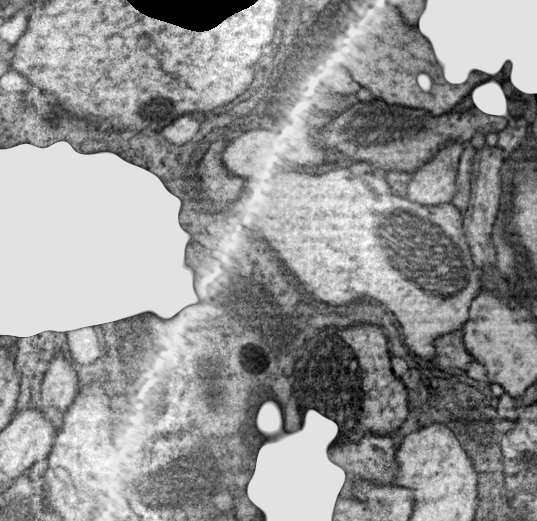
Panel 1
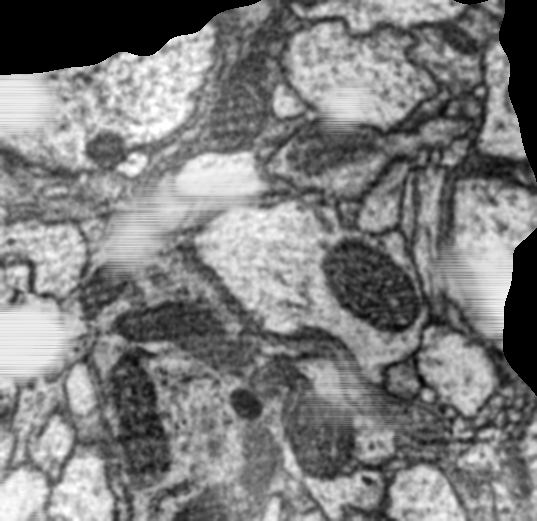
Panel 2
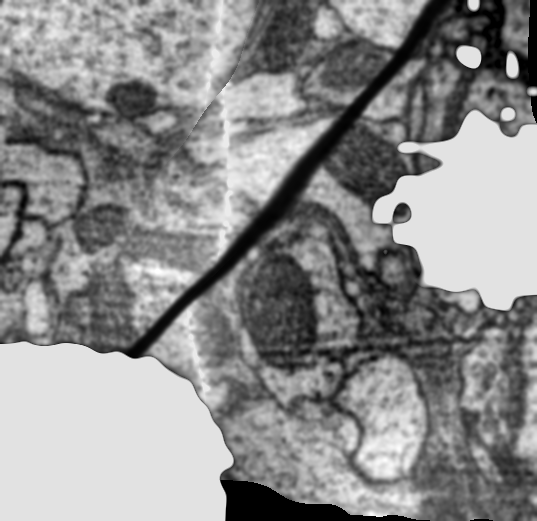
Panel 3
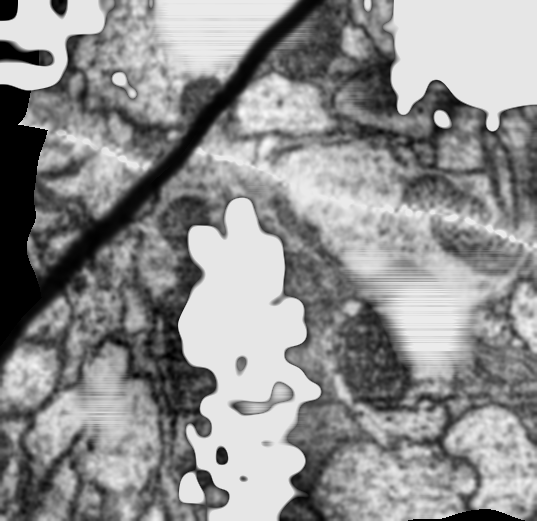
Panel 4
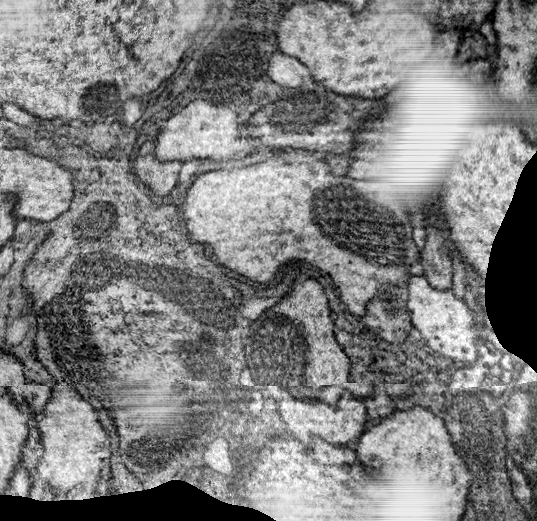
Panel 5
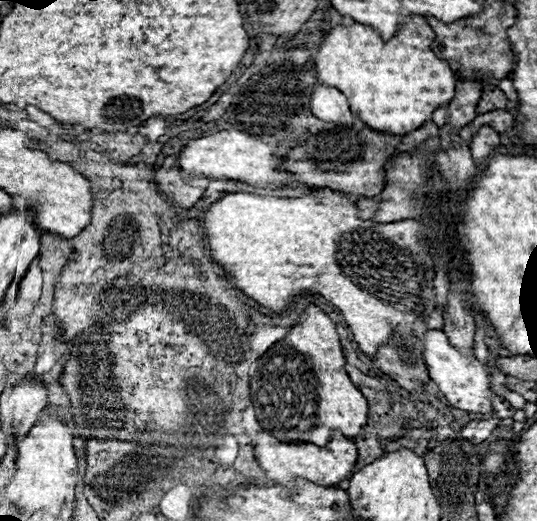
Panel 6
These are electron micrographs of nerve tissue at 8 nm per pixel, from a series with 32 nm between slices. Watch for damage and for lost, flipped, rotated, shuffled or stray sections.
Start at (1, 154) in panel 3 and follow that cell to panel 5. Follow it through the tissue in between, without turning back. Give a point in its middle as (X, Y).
(44, 189)

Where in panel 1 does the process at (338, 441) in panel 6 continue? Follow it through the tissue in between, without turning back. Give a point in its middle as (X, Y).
(374, 459)

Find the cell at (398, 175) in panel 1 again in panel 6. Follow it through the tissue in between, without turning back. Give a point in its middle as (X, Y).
(367, 208)

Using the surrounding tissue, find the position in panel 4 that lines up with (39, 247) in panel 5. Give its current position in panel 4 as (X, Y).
(134, 246)

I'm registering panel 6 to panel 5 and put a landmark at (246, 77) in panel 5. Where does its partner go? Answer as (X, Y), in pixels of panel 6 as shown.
(287, 112)

